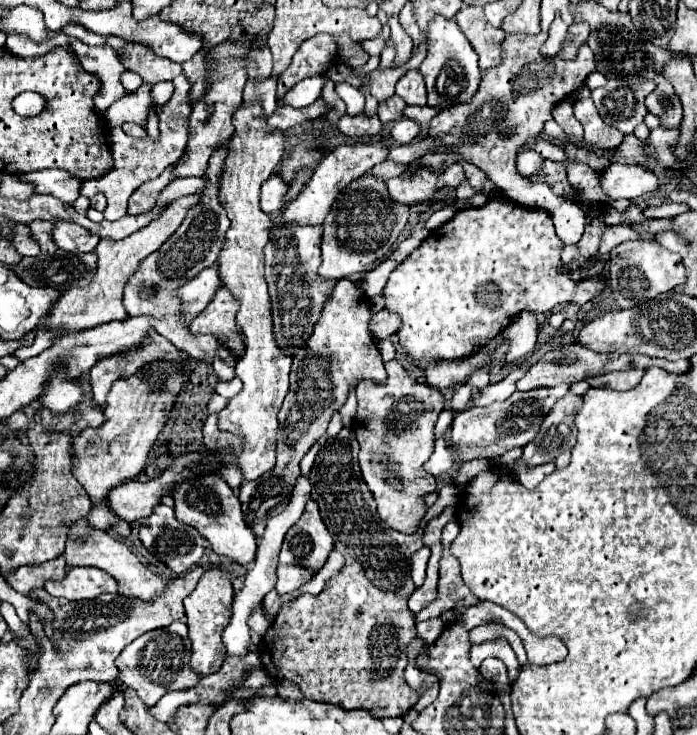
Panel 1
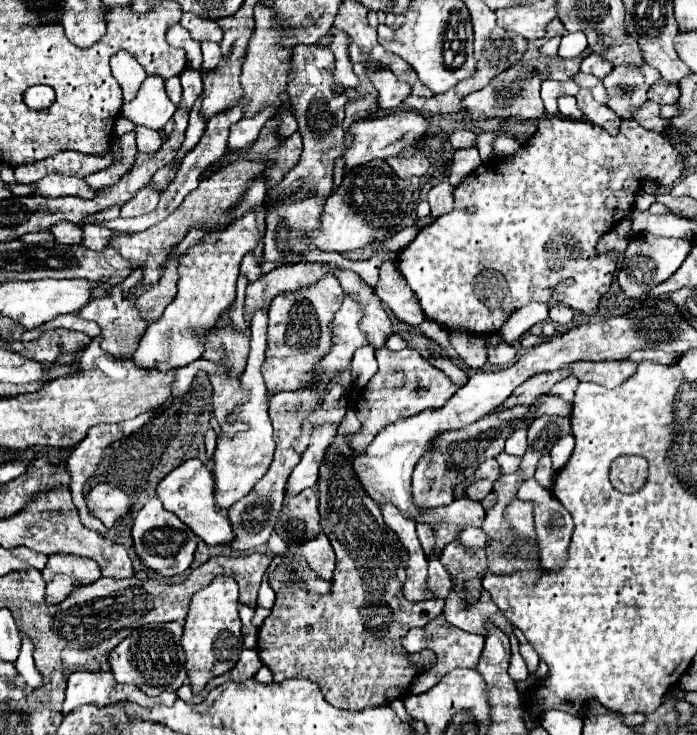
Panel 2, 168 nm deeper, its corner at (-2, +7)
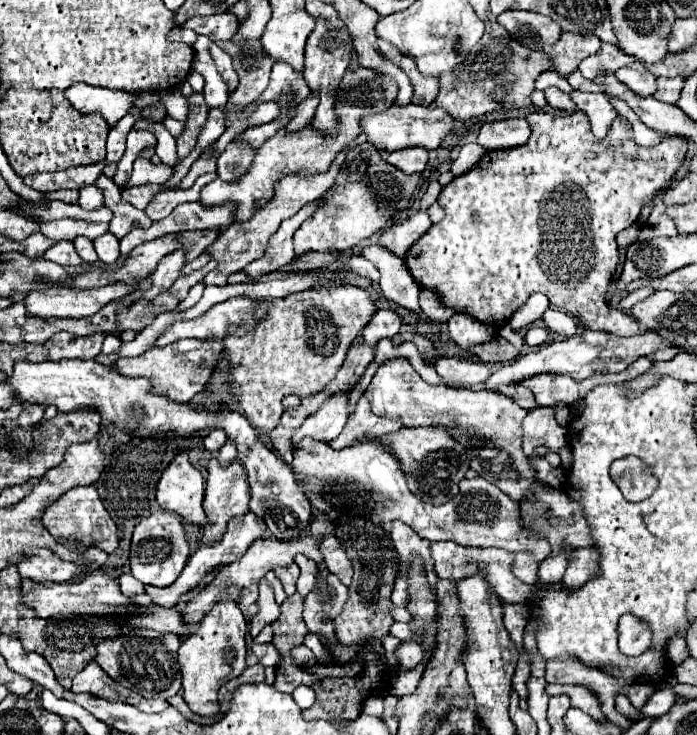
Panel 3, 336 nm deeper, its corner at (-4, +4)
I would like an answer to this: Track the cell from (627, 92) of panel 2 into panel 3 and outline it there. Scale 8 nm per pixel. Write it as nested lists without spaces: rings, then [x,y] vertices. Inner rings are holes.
[[[638,63],[618,69],[616,75],[618,75],[618,79],[622,79],[622,83],[626,83],[632,91],[636,91],[642,97],[654,95],[654,91],[656,91],[656,77]]]

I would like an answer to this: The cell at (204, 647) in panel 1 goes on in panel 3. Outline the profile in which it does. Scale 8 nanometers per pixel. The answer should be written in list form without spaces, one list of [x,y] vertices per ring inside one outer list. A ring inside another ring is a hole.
[[[224,599],[214,609],[202,619],[198,625],[198,631],[182,641],[180,653],[178,653],[178,663],[182,671],[182,691],[184,691],[184,701],[188,707],[202,717],[212,717],[218,713],[220,703],[218,703],[218,689],[236,677],[242,675],[246,669],[246,619],[240,611],[240,607],[232,599]]]

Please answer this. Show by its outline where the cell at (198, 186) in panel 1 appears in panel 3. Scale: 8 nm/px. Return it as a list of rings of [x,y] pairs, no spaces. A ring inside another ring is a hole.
[[[310,93],[310,95],[296,107],[296,115],[294,115],[294,119],[292,119],[286,127],[288,127],[290,131],[298,131],[300,127],[308,125],[308,123],[312,121],[312,117],[314,117],[316,107],[318,107],[318,93]]]

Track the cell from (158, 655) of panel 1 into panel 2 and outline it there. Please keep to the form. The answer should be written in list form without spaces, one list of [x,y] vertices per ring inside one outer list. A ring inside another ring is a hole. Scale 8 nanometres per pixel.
[[[164,622],[156,628],[142,626],[132,630],[128,638],[124,638],[110,654],[112,674],[118,682],[136,684],[148,696],[158,696],[166,690],[178,690],[186,682],[186,668],[184,668],[184,648],[182,648],[182,624],[178,622]]]

